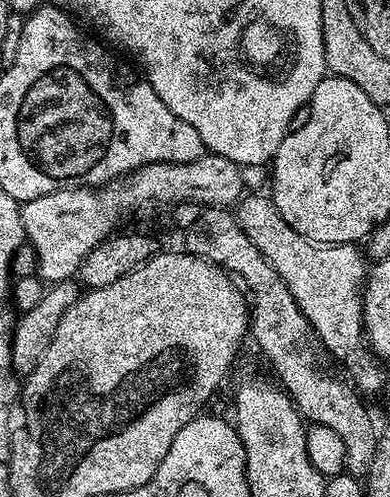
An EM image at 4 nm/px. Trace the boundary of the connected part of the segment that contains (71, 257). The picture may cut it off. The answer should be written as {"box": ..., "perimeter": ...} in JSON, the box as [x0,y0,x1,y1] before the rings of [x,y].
{"box":[21,151,243,283],"perimeter":[[[206,151],[200,159],[185,163],[154,161],[151,165],[135,169],[121,179],[115,179],[101,187],[60,187],[48,195],[40,195],[21,206],[22,231],[28,245],[34,248],[34,253],[38,256],[38,277],[46,283],[57,283],[71,280],[81,270],[87,255],[117,230],[114,228],[118,221],[132,216],[133,213],[150,213],[161,205],[170,207],[180,201],[200,203],[203,207],[234,207],[243,196],[242,166],[232,159],[224,159]]]}

